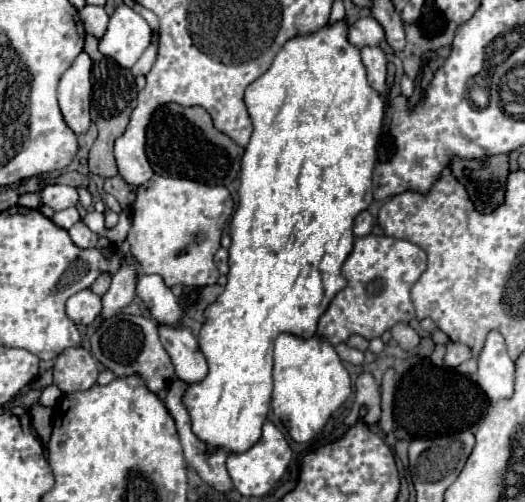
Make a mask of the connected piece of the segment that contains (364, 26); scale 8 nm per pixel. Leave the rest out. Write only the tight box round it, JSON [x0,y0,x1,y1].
[347,17,385,47]

